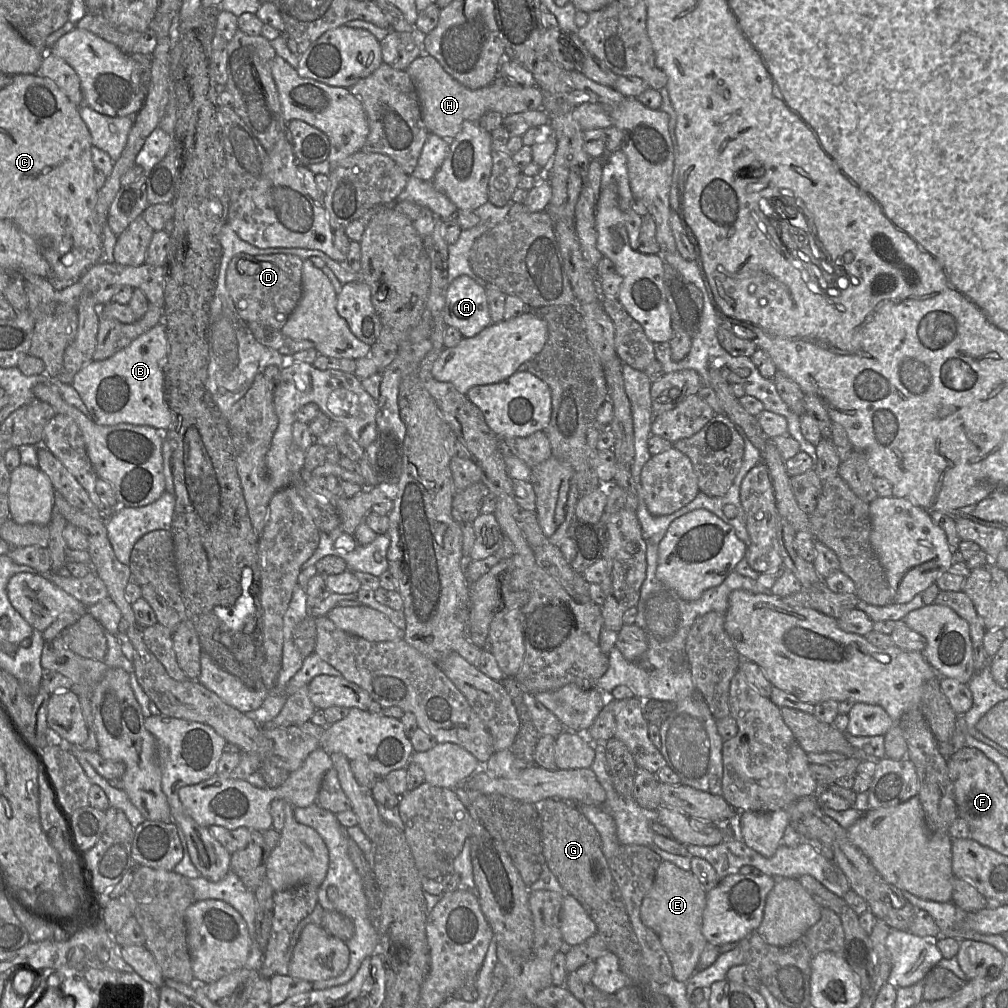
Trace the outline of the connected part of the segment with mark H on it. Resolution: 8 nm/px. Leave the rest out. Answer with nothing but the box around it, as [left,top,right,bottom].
[406,53,543,141]

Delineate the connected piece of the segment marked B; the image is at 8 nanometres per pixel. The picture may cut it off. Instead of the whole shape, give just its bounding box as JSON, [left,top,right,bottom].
[71,323,172,430]

